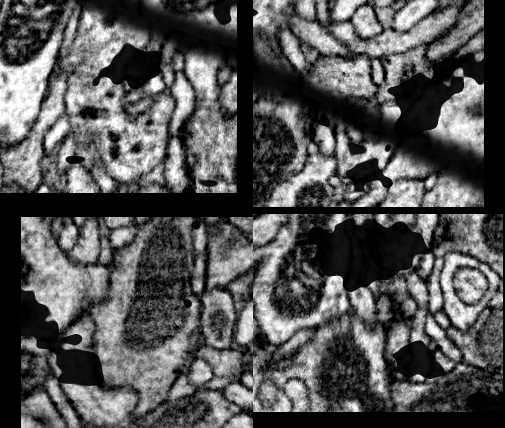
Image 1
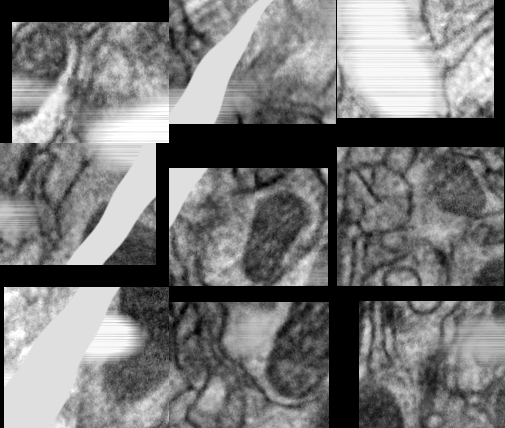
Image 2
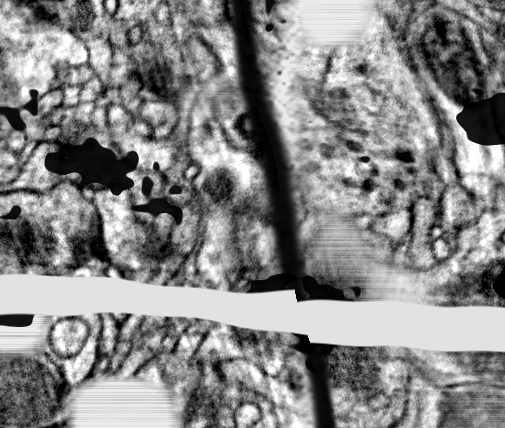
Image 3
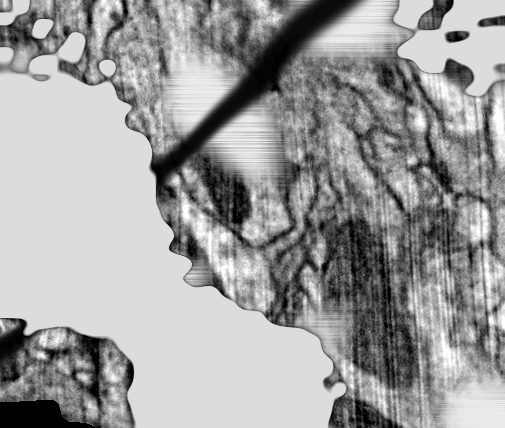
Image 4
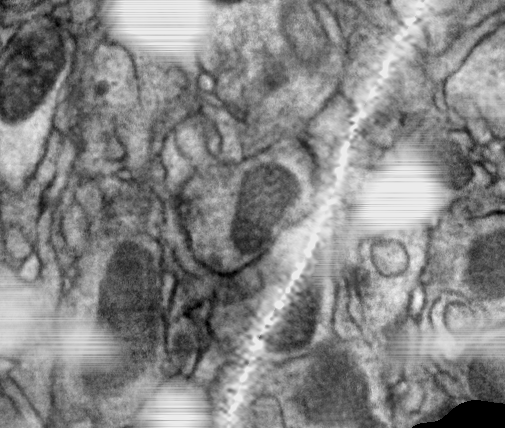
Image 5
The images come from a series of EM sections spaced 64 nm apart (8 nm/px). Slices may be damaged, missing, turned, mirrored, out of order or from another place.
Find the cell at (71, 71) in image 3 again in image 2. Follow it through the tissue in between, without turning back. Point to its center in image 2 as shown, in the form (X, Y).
(469, 112)

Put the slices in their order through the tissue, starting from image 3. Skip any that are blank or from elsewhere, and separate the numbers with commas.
3, 1, 5, 2, 4

